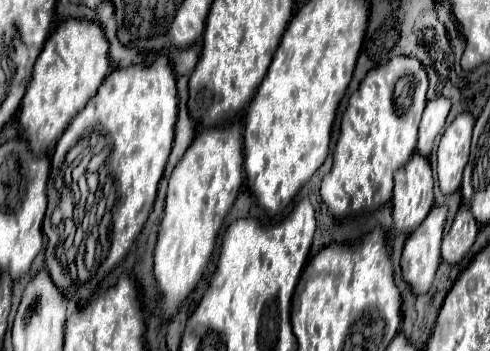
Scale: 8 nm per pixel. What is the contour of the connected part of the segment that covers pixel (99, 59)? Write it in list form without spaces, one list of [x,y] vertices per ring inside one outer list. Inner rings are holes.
[[[68,18],[50,34],[44,50],[36,60],[34,74],[22,98],[20,112],[24,138],[28,140],[34,154],[48,152],[48,148],[62,136],[70,120],[96,94],[100,82],[108,74],[108,68],[108,40],[100,24],[82,18]]]

